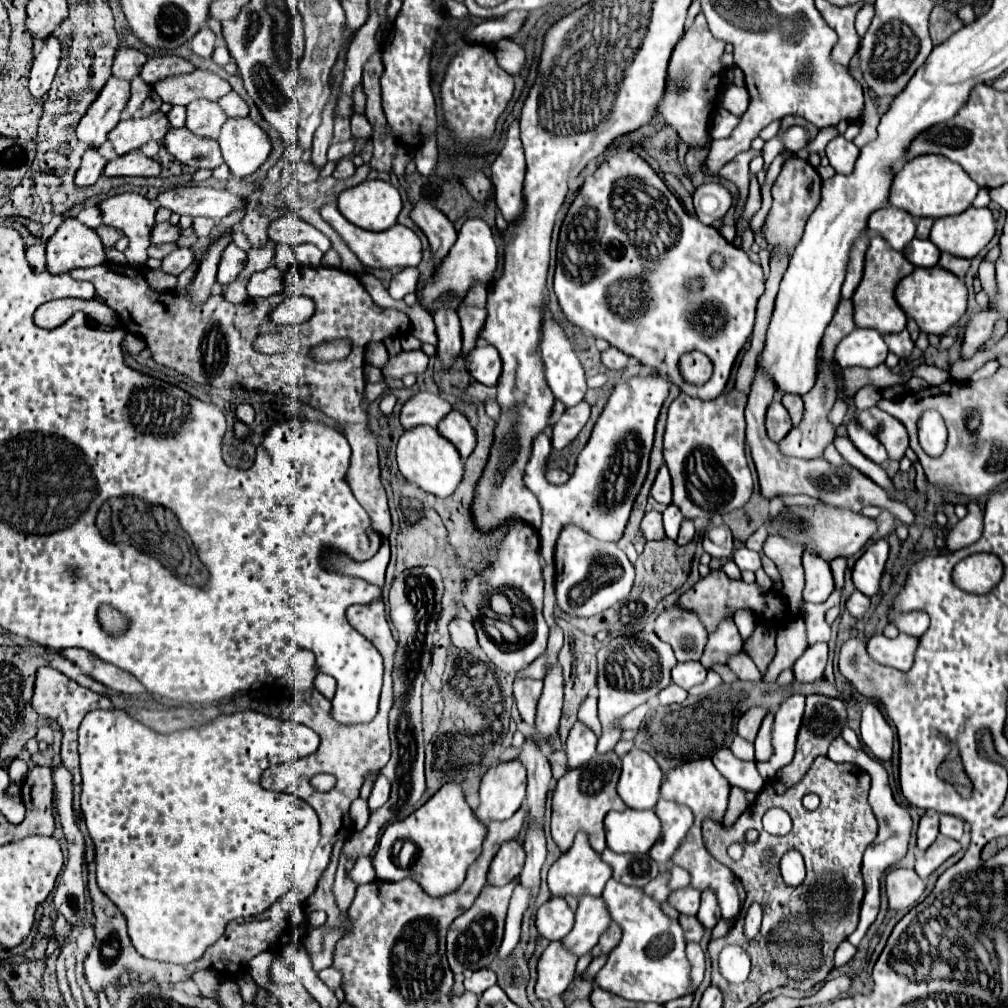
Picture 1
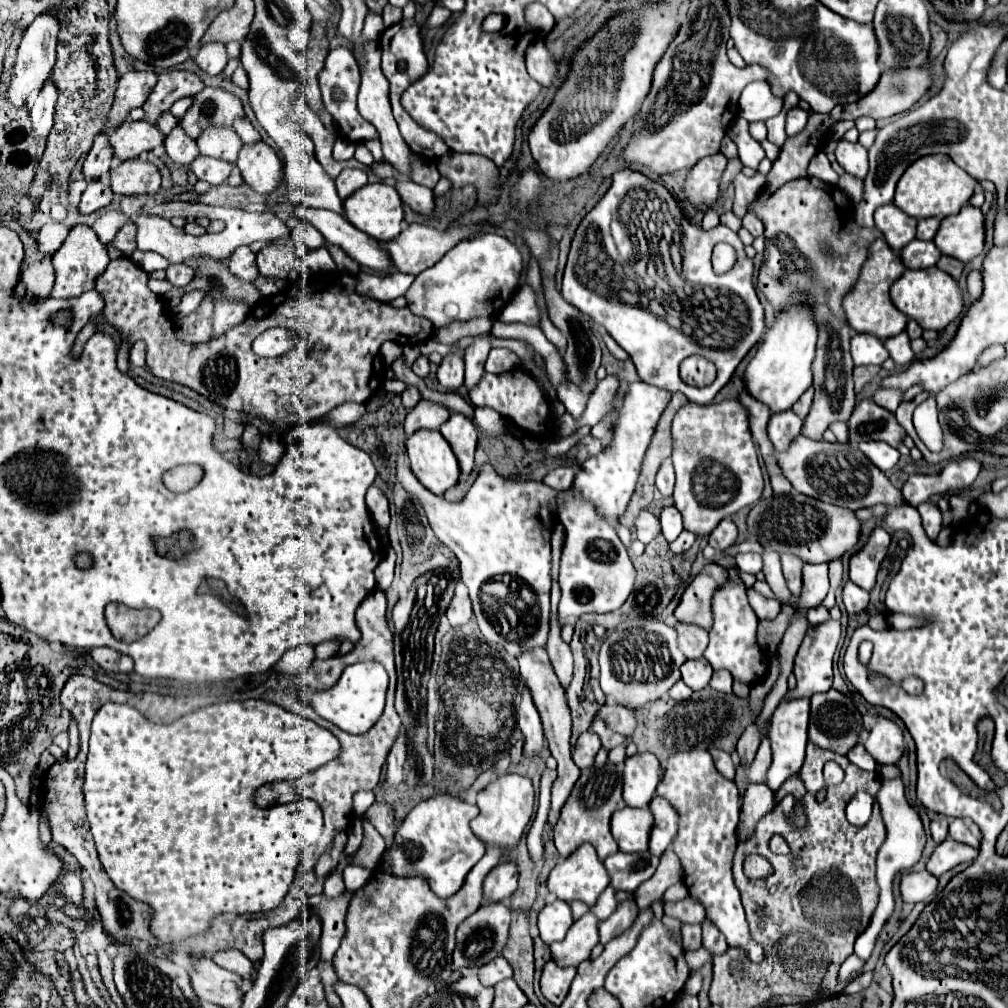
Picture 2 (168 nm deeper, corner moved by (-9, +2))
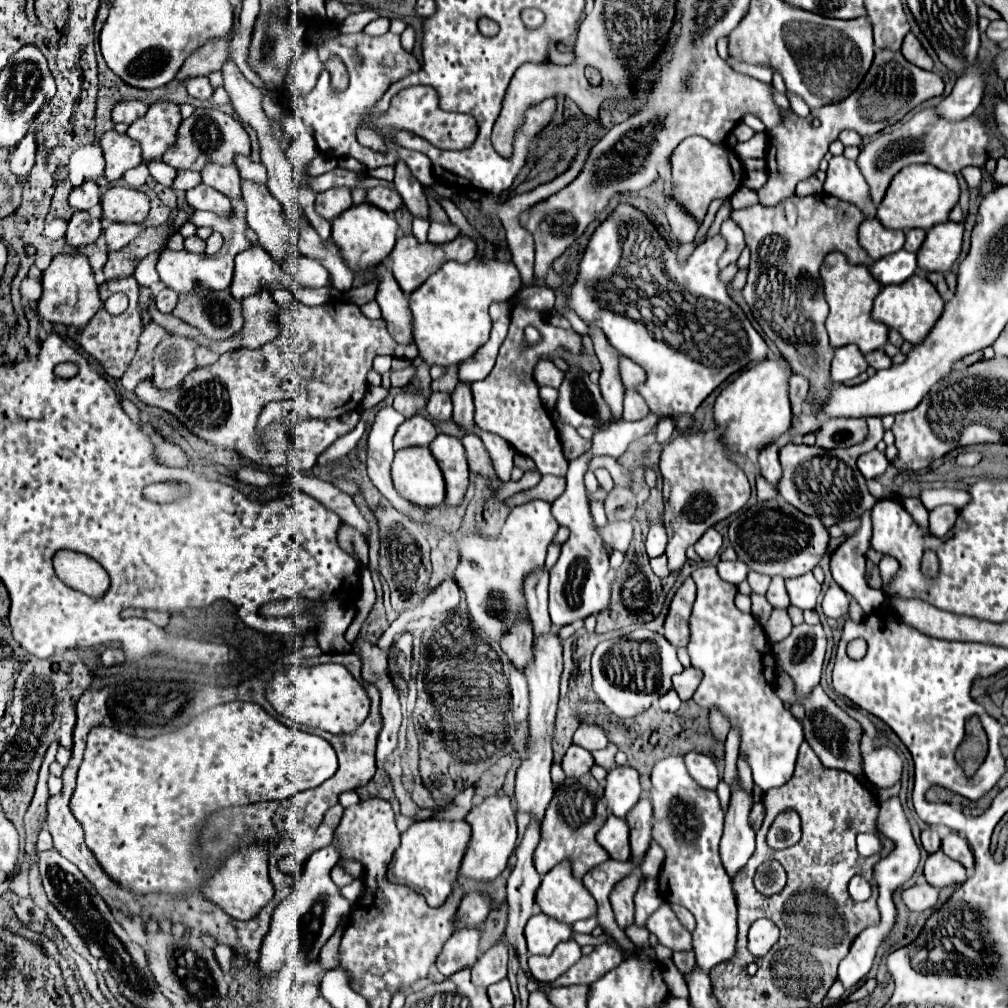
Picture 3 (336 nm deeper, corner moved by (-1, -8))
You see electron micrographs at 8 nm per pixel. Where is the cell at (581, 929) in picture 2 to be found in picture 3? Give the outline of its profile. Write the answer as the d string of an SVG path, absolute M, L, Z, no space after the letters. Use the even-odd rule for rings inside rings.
M574 940L560 942L552 956L528 956L528 966L538 982L552 982L580 960L582 952Z

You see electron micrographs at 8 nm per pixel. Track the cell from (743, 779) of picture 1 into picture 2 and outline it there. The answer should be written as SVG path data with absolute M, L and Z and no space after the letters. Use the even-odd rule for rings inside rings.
M708 750L708 752L710 752L710 756L712 756L712 760L714 760L716 770L718 770L724 778L734 780L734 764L732 764L732 760L730 760L730 754L724 752L724 750Z

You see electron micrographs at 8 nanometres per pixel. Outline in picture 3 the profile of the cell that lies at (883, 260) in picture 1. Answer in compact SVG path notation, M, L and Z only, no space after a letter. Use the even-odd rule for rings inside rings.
M832 252L824 258L820 272L824 278L826 302L830 306L830 314L826 320L830 344L834 344L834 348L856 344L864 354L882 348L888 342L888 326L872 318L872 304L882 284L872 276L870 268L866 264L850 264L842 252Z

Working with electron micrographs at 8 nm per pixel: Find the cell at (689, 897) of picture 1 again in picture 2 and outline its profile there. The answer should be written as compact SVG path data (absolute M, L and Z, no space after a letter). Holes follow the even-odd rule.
M692 896L680 902L664 902L664 914L680 920L682 924L702 924L702 920L706 918L702 904Z

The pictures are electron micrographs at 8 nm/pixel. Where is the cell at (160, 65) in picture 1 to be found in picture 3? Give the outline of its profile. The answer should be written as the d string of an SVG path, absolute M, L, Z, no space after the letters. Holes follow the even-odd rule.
M158 100L148 108L146 116L130 124L126 134L140 142L144 162L152 162L160 160L164 148L174 142L174 134L180 122L180 106L168 100Z

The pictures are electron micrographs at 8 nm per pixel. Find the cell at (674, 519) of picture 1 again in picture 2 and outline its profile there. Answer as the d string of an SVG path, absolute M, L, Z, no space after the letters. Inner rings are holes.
M666 506L660 512L660 526L662 526L662 536L666 542L674 542L678 534L684 530L682 528L682 514L674 506Z

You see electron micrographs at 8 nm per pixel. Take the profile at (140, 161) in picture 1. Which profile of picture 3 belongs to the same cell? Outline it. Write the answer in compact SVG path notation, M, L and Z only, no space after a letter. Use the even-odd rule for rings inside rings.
M110 186L102 196L102 216L116 222L144 222L150 198L136 188Z

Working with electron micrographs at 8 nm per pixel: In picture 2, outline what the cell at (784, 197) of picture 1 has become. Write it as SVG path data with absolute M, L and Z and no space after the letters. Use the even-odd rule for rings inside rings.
M818 178L788 182L768 200L750 202L748 212L764 222L766 250L758 272L758 288L764 292L776 314L780 314L792 300L798 300L800 290L808 290L808 304L812 306L812 314L816 314L818 344L812 362L816 394L810 414L804 420L802 434L812 440L822 440L824 430L832 422L848 422L856 404L852 382L854 364L850 358L852 328L846 322L842 298L858 278L860 266L866 260L868 244L883 235L876 227L861 228L855 221L846 221L855 220L850 199L837 186ZM780 238L788 238L788 244L792 246L780 246L784 244ZM824 244L830 248L822 250Z

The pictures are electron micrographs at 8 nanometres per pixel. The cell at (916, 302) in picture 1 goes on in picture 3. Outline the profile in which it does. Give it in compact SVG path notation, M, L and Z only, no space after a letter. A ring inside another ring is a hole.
M918 274L914 278L908 278L902 284L884 286L880 290L880 294L876 296L872 316L874 316L874 320L884 322L888 328L896 328L904 336L904 340L908 340L912 344L920 344L930 334L934 324L940 320L942 310L944 310L944 302L942 302L938 290L930 284L930 280L926 276Z

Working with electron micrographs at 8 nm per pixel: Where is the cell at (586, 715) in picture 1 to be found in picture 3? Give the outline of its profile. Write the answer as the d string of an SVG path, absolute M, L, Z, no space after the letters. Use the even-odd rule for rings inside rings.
M608 744L608 748L596 750L596 752L592 752L592 756L594 756L594 760L596 760L598 766L604 766L606 770L612 770L616 766L616 762L614 762L616 752L618 752L618 748L614 744Z

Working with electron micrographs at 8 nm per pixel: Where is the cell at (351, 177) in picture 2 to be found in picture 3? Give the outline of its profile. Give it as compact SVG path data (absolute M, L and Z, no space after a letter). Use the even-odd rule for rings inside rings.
M344 186L320 192L316 196L316 212L326 220L334 220L350 206L352 206L352 192L350 188L344 188Z

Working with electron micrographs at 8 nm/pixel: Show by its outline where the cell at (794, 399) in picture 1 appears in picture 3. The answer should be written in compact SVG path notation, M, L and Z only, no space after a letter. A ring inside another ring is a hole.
M794 374L792 380L790 380L790 402L792 402L794 416L798 416L804 410L806 394L808 394L808 380L804 380L802 376Z

